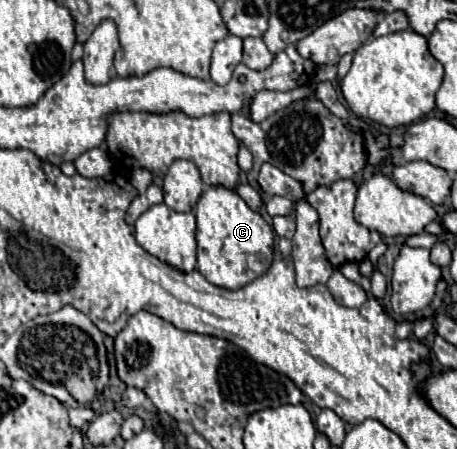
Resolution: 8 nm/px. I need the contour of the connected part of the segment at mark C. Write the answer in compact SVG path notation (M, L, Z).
M210 185L198 199L196 223L198 271L212 285L224 289L240 289L270 267L274 233L262 215L252 211L234 189Z

